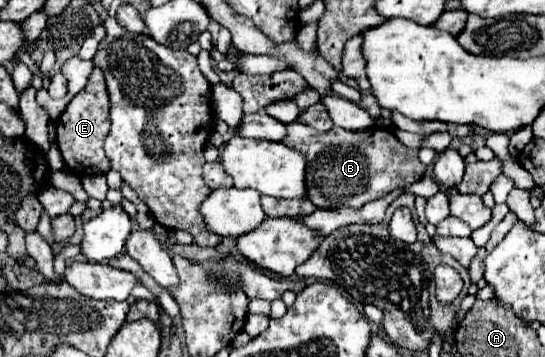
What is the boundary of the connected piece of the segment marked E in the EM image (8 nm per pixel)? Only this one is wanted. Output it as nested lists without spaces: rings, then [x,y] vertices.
[[[99,67],[93,69],[87,85],[83,91],[79,91],[73,101],[67,105],[65,113],[57,119],[57,145],[63,155],[63,161],[67,163],[65,167],[79,175],[105,175],[111,169],[109,159],[105,157],[103,151],[103,141],[109,135],[109,93],[105,85],[105,75]]]

